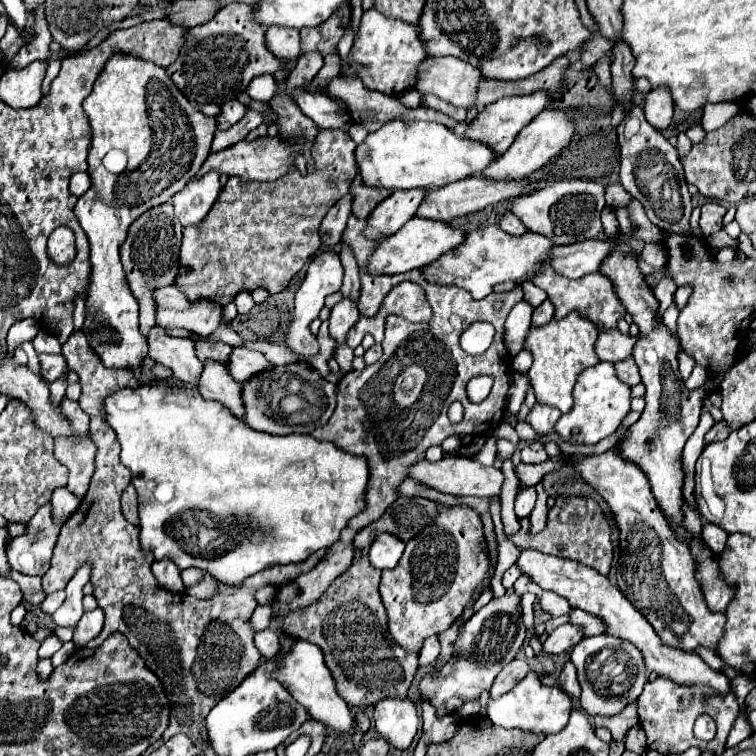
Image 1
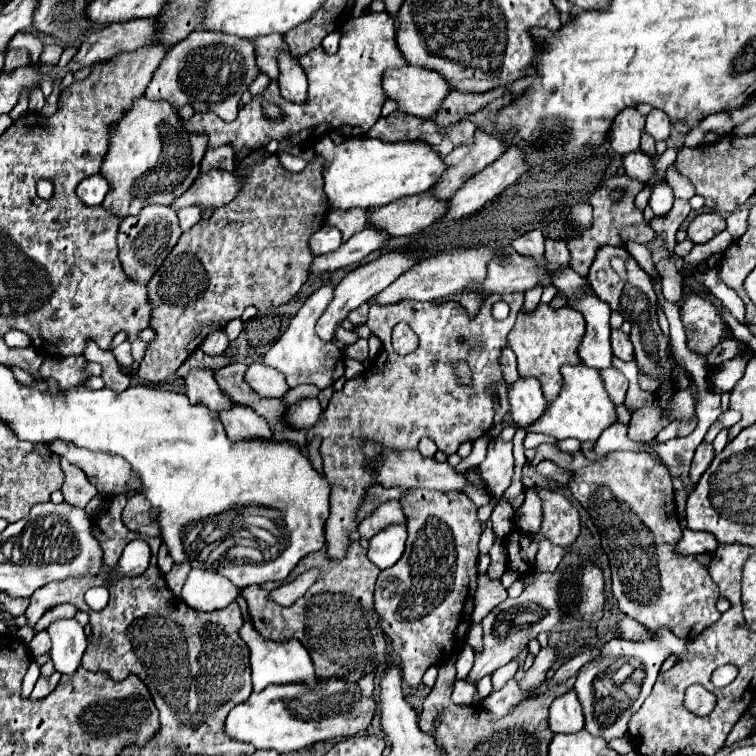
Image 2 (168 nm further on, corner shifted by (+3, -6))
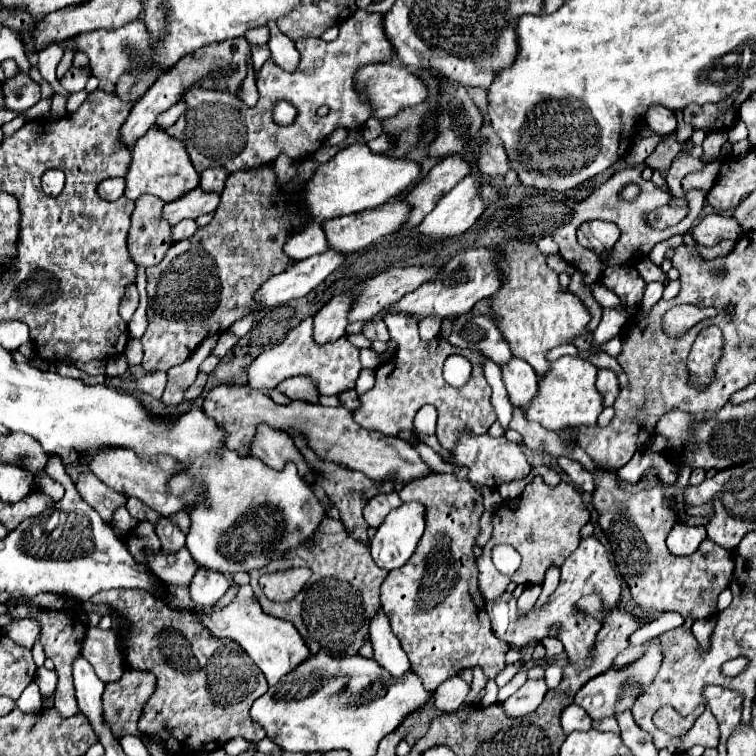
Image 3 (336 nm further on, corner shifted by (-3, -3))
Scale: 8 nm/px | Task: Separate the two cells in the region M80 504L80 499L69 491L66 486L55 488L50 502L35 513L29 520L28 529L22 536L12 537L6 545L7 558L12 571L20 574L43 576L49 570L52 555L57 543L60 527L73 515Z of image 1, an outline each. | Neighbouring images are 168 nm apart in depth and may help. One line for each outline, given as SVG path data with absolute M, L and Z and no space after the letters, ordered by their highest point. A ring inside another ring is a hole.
M61 486L53 490L48 504L52 508L52 519L54 519L56 525L62 525L76 511L80 504L80 499L73 492L70 492L69 488Z
M50 504L41 506L35 516L29 520L27 532L22 536L12 537L12 541L6 545L7 558L12 571L41 577L45 575L50 567L60 527L61 525L56 525L54 519L52 519Z

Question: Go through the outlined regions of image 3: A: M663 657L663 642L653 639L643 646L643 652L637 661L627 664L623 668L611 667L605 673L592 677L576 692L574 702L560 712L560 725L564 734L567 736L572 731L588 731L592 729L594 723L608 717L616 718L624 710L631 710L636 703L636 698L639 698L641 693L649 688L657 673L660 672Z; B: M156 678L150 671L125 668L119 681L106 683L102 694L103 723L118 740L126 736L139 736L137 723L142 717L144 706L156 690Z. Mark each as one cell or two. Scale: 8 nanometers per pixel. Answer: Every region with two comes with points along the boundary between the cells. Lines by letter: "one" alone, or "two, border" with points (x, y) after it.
A: two, border (574, 702), (585, 712), (594, 722)
B: one

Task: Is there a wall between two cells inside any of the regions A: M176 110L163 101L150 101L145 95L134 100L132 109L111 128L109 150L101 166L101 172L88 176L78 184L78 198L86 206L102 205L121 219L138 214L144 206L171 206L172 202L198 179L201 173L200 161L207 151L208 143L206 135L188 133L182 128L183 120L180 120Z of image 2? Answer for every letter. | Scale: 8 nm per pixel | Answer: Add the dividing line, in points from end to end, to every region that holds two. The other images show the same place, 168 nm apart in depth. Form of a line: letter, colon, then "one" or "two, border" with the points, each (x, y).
A: two, border (99, 172), (109, 185), (102, 204)

